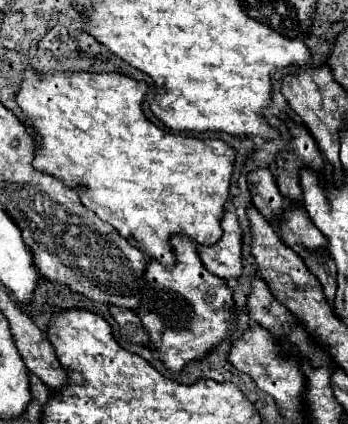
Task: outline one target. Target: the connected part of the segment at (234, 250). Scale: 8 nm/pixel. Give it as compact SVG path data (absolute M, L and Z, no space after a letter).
M233 210L223 214L221 220L223 238L213 246L197 246L199 256L207 270L211 270L215 276L223 280L239 278L243 274L243 230L239 226L239 218Z

